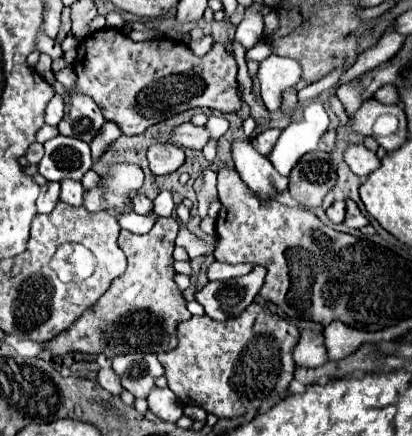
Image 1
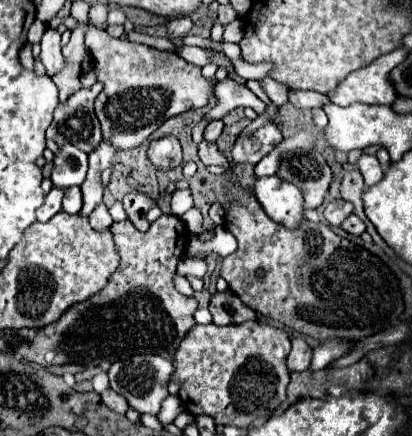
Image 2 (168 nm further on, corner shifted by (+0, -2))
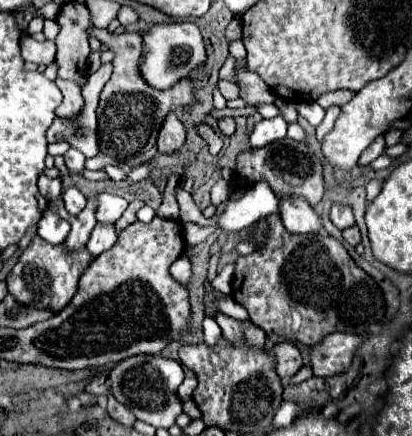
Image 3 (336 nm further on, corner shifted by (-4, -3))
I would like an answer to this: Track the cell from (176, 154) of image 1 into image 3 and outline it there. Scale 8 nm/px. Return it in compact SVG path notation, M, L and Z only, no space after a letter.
M168 114L168 118L164 120L164 126L158 134L158 152L174 154L184 146L184 142L186 142L186 130L184 130L182 122L174 114Z

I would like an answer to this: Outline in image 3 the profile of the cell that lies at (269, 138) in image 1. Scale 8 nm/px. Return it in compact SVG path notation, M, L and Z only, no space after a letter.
M276 116L272 120L260 120L252 134L250 134L250 148L264 148L276 140L286 138L286 120L282 116Z

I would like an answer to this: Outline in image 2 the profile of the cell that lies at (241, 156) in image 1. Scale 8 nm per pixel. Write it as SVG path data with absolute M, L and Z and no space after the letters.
M278 175L256 179L254 193L260 205L264 207L266 215L270 215L276 223L298 229L304 221L304 197L298 191L298 187L292 187L284 183Z

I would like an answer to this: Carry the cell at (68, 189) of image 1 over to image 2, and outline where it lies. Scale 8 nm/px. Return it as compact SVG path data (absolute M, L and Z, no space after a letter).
M68 187L64 191L64 201L62 201L62 209L70 215L76 215L82 207L82 193L80 187Z

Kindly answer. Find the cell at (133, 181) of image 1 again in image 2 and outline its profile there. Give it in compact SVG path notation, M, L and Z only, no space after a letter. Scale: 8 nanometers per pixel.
M98 205L98 207L92 211L92 215L90 215L90 225L92 225L92 229L96 229L96 231L106 231L106 229L110 227L110 223L112 223L112 217L108 215L106 205Z

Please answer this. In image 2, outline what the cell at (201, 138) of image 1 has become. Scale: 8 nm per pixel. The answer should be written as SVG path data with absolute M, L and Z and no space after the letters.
M212 121L208 123L206 131L204 131L204 139L206 141L216 141L220 135L222 135L222 129L224 129L224 123L222 121Z

